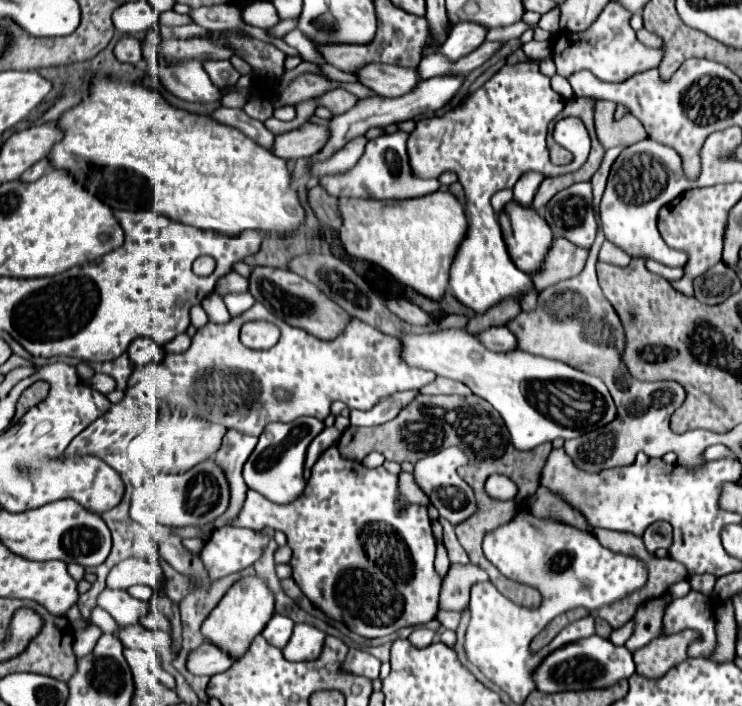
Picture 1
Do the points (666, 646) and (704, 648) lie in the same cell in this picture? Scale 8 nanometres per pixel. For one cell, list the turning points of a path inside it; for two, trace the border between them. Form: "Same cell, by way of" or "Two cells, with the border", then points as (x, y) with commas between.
Two cells, with the border (663, 635), (672, 635), (685, 629), (697, 630), (701, 634), (701, 638), (690, 644), (690, 647), (687, 649), (689, 657)

